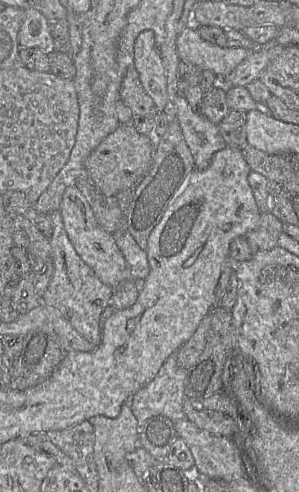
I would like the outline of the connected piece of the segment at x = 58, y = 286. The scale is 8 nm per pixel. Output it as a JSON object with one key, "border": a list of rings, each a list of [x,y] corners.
{"border":[[[60,211],[49,212],[48,216],[53,225],[53,233],[49,239],[53,252],[54,274],[41,303],[58,309],[80,335],[97,347],[102,338],[99,319],[109,305],[114,289],[104,284],[80,258],[65,230]]]}

